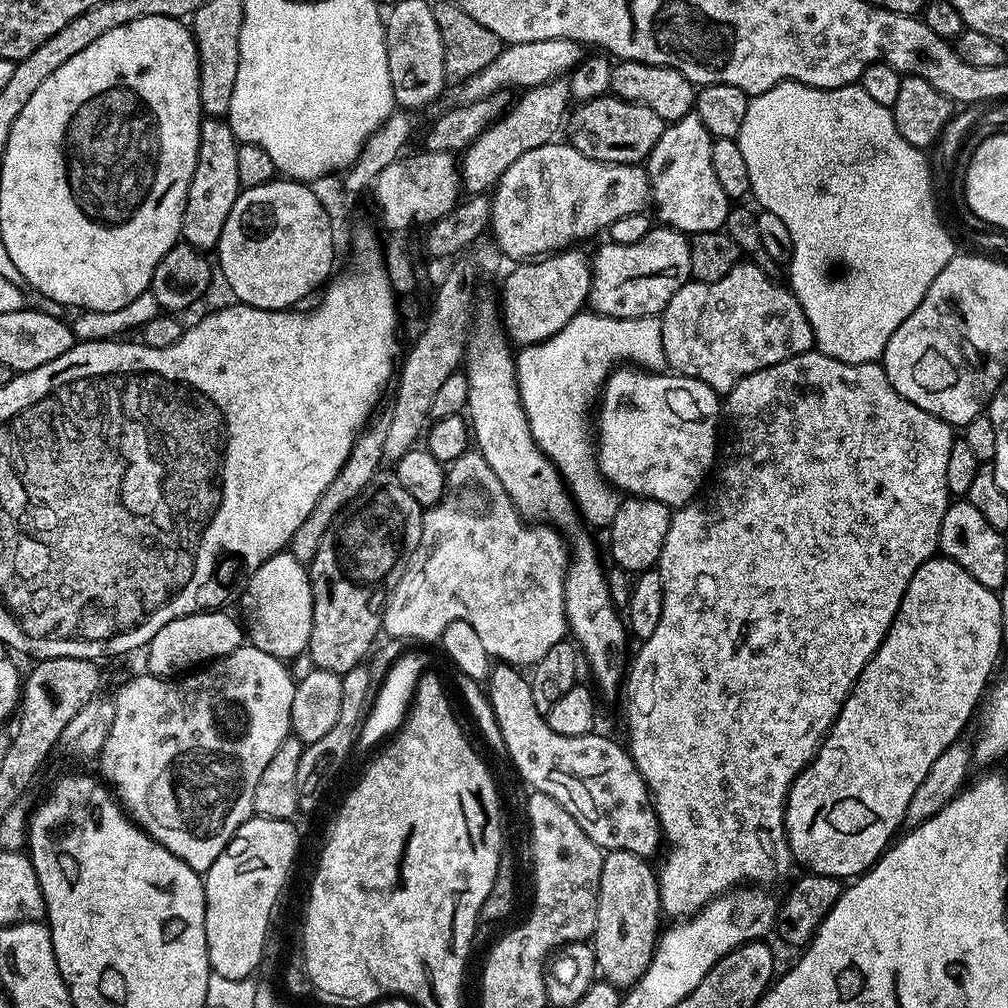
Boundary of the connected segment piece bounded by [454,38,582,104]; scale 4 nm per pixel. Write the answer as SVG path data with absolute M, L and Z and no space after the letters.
M546 38L546 42L518 42L501 47L498 58L490 62L478 74L459 81L454 98L456 104L469 104L478 102L482 98L501 90L523 90L542 86L551 80L567 77L573 68L577 68L582 59L582 45L577 40L570 38Z

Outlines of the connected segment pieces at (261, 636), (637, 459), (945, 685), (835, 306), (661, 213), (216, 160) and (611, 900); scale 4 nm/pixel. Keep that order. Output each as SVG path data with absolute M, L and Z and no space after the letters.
M291 551L272 555L254 572L241 592L241 602L240 618L251 647L283 660L307 651L313 628L312 584L307 567Z
M620 366L612 372L611 376L605 381L602 395L598 400L600 406L600 421L595 421L594 428L600 431L600 441L597 439L594 444L597 466L600 468L601 475L612 486L613 489L624 491L628 496L645 496L651 500L657 500L668 505L675 510L681 508L683 504L689 504L696 499L698 493L705 487L710 473L718 460L718 436L716 440L716 427L722 424L722 400L721 397L706 382L695 380L692 376L682 376L679 374L649 374L644 370L637 370L632 366Z
M933 558L922 566L918 566L914 578L910 578L910 586L906 586L906 594L900 599L898 614L894 618L890 630L884 636L876 653L870 658L870 662L862 670L862 674L856 679L852 693L840 705L836 721L832 723L832 729L825 736L815 758L800 771L798 778L794 778L788 791L788 801L784 807L784 829L788 835L792 859L797 865L801 864L804 867L801 869L807 870L809 873L817 872L823 876L855 878L867 872L884 855L897 835L896 827L904 824L906 806L910 806L910 798L914 798L914 790L918 790L922 778L926 778L926 774L930 774L930 766L934 766L934 762L938 762L938 754L942 754L942 750L946 750L953 742L961 739L963 732L960 731L967 726L971 716L973 719L974 713L997 671L996 659L1000 656L1000 643L1003 642L1004 636L1006 636L1006 629L1002 626L1000 598L993 589L982 586L982 582L970 578L970 574L966 574L966 570L962 570L962 566L958 566L953 560L947 558Z
M784 80L775 84L770 90L749 99L738 143L746 162L746 171L750 173L751 199L756 199L763 211L782 218L782 222L786 222L786 227L790 230L790 238L794 238L792 263L787 265L786 272L792 283L790 291L798 298L812 327L815 351L841 360L843 364L870 364L879 361L894 330L898 330L898 326L902 326L902 322L906 322L906 318L914 314L918 302L922 302L926 290L930 290L930 282L934 282L934 278L942 274L944 267L958 252L951 234L944 229L944 224L936 213L936 200L932 197L934 177L929 157L921 149L910 146L910 142L902 138L902 134L898 134L892 109L874 102L874 98L870 98L870 94L866 94L859 83L847 84L841 88L812 88L809 84L800 84L796 80Z
M689 114L671 121L654 150L650 150L646 161L650 204L653 209L656 207L654 216L661 225L685 234L723 229L730 201L726 190L722 190L722 182L718 182L718 174L714 174L713 139L700 119Z
M201 119L200 149L180 227L183 243L201 250L215 249L219 245L222 226L226 226L226 218L242 191L238 182L239 149L240 144L227 119Z
M626 850L608 852L602 862L602 878L598 878L598 906L596 921L590 937L592 953L596 956L599 975L611 982L615 988L627 990L646 974L652 955L656 949L657 939L662 931L662 909L660 907L660 881L655 867L647 859Z

